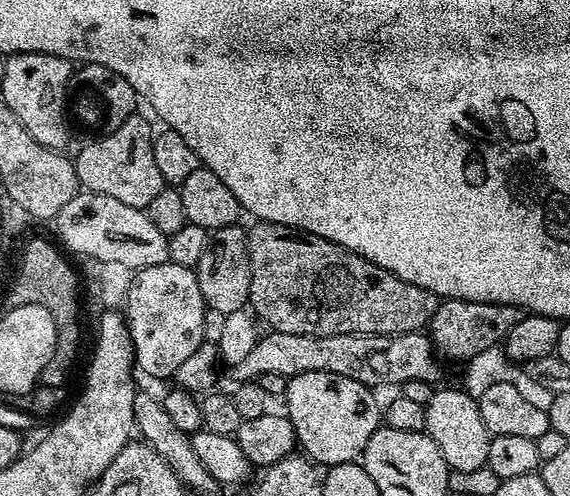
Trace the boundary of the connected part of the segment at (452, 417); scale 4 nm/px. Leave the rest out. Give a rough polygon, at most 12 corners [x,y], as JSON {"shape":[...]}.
{"shape":[[463,388],[433,392],[428,438],[451,471],[488,464],[479,400]]}

